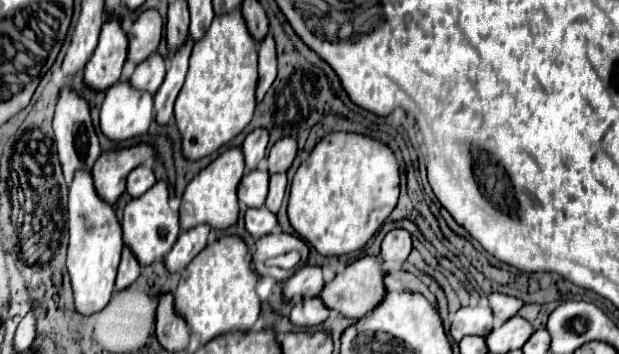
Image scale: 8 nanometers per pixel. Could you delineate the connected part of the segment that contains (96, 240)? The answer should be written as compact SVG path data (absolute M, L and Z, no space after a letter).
M87 169L75 173L69 187L69 235L67 271L71 275L75 307L79 313L91 315L109 303L115 289L115 275L123 249L123 229L113 205L107 205L107 201L95 193L93 177Z

